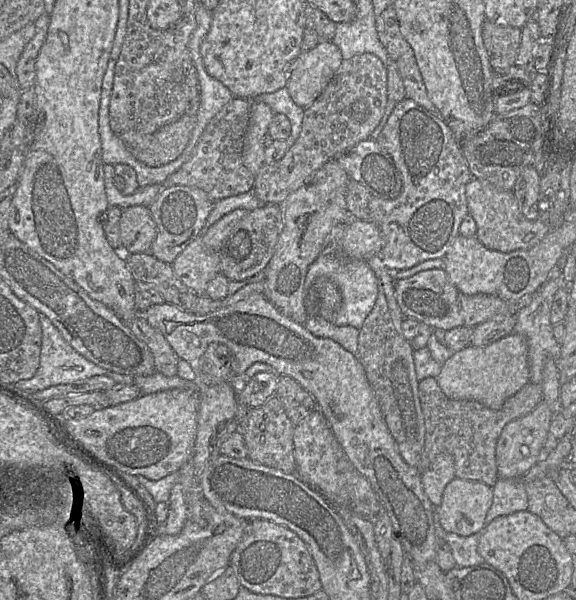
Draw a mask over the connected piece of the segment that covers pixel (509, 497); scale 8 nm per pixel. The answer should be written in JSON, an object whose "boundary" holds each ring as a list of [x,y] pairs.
{"boundary":[[[522,478],[499,479],[493,486],[493,503],[485,527],[498,517],[525,510],[528,510],[528,496]]]}

